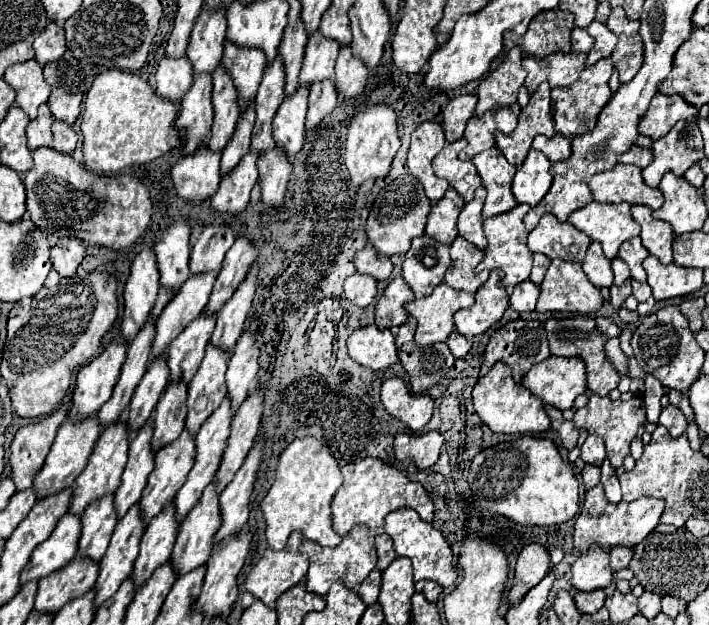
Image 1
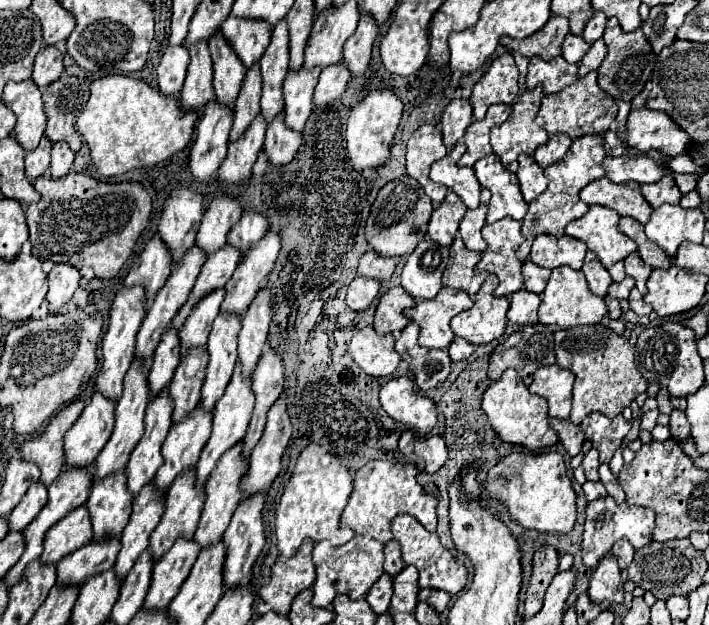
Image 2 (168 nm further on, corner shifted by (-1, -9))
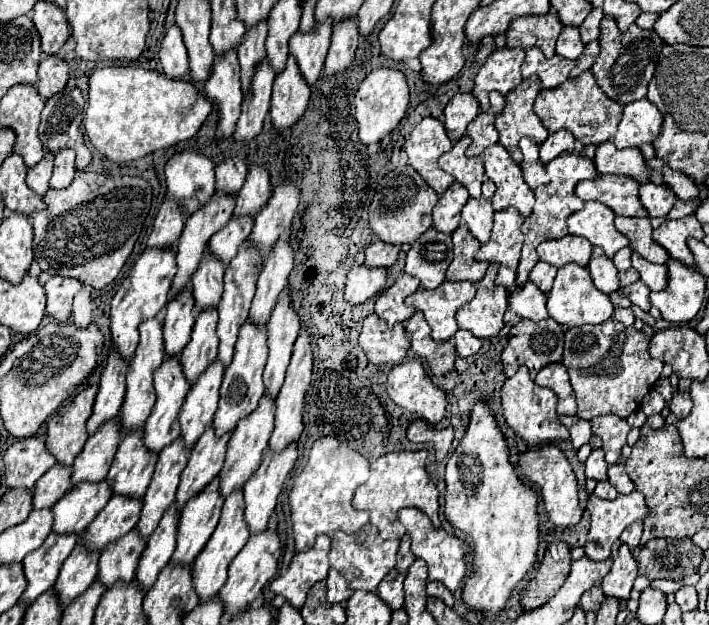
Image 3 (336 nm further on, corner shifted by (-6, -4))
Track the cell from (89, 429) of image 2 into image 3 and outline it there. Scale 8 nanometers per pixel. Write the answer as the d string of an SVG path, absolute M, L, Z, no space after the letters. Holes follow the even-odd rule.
M117 352L109 354L107 366L101 374L99 392L93 404L93 414L87 420L87 432L89 436L97 432L107 420L113 420L119 410L125 396L125 374L127 374L127 362L119 358Z

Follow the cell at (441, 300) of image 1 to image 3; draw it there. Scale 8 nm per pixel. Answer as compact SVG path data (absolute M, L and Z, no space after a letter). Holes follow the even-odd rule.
M449 282L433 290L419 288L411 296L411 304L425 314L427 324L431 326L431 338L435 342L445 342L457 332L455 312L461 304L469 302L475 294L475 284L471 282Z

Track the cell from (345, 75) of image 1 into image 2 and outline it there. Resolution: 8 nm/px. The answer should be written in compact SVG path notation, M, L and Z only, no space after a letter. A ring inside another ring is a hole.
M360 15L356 33L344 43L344 63L352 75L360 75L368 69L372 43L378 35L378 23L370 15Z

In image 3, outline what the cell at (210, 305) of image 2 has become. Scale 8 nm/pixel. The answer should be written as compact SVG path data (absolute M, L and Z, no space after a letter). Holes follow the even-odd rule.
M207 250L201 266L193 274L193 298L199 312L205 312L209 308L217 308L221 302L221 290L223 290L223 272L225 266L217 262L211 252Z

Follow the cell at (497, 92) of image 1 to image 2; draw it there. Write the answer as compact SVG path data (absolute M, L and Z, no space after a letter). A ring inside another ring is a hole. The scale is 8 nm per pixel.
M502 53L492 61L488 71L472 89L474 119L484 119L486 111L494 103L512 105L518 95L518 67L510 53Z

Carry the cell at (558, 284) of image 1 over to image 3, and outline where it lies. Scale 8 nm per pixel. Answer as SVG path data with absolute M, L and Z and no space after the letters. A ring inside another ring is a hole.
M565 264L557 268L557 276L553 282L551 292L547 294L547 310L553 320L559 324L573 328L583 324L601 324L613 314L613 304L609 302L609 296L603 294L593 286L593 280L589 276L589 270L577 264Z

